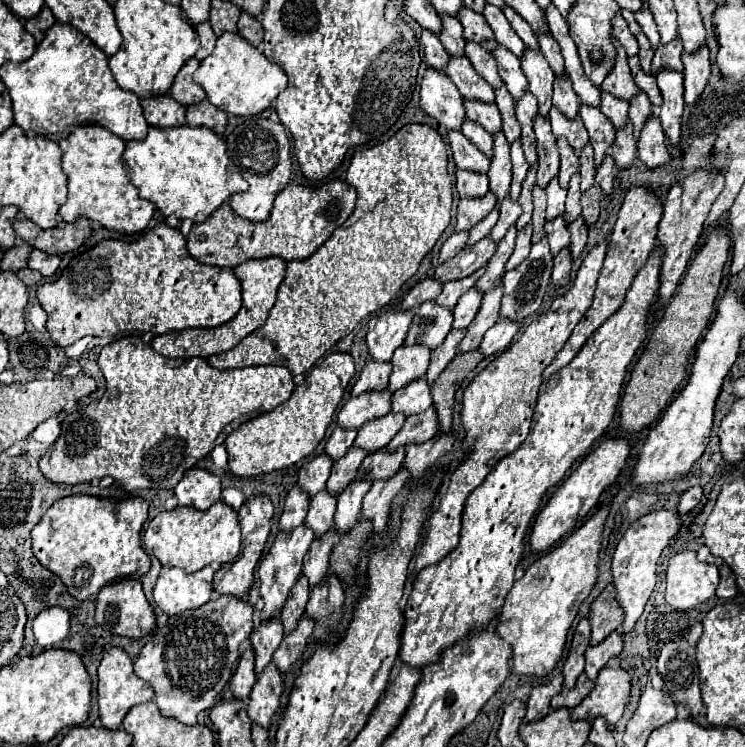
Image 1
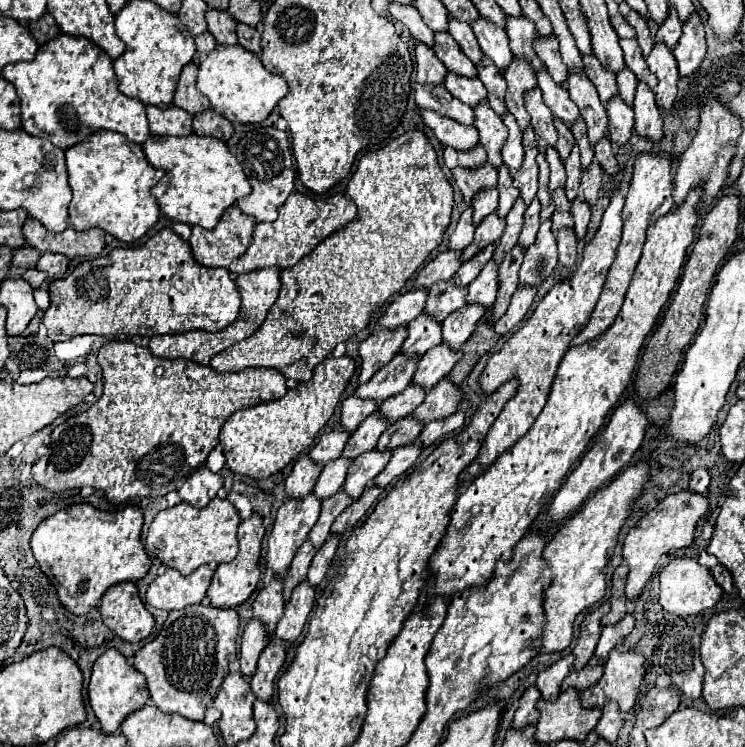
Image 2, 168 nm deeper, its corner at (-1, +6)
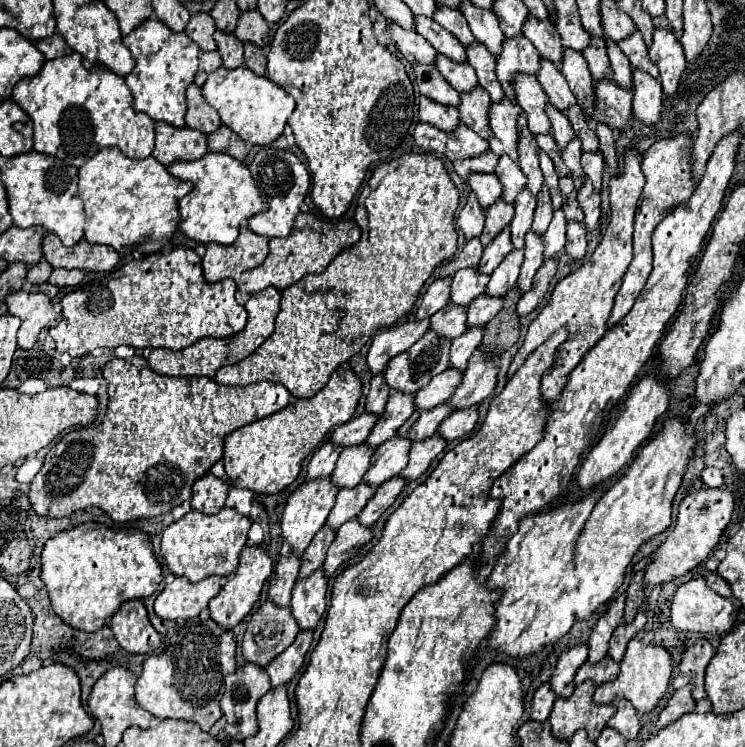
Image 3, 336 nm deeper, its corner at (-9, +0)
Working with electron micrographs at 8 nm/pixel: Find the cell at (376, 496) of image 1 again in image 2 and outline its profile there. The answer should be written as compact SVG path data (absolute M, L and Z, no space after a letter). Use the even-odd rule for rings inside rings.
M415 441L411 445L405 445L405 447L399 447L393 451L387 467L375 477L373 485L377 487L387 487L395 477L403 475L413 463L415 459L421 455L421 441Z

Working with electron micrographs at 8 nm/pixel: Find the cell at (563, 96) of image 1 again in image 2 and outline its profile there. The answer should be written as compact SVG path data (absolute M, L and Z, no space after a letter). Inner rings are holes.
M537 37L537 41L535 41L535 53L545 63L549 75L553 77L553 81L557 85L565 85L565 81L567 81L567 67L561 61L559 43L555 41L555 37L549 37L549 39Z

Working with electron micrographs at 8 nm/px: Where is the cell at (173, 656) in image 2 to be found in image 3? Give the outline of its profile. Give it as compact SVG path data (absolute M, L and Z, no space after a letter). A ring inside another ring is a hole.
M189 619L171 637L169 647L143 661L143 673L137 679L137 703L157 719L185 719L209 731L221 719L219 701L223 697L223 679L235 673L235 639L231 631L221 631L215 621Z

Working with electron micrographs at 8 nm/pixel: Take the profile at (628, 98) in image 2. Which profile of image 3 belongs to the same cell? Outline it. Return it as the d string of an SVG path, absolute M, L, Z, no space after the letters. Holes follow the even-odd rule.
M607 39L607 53L609 53L609 61L611 61L613 79L615 79L621 87L631 89L631 75L633 75L633 69L631 69L629 59L623 55L623 51L619 51L617 43L611 41L611 39Z

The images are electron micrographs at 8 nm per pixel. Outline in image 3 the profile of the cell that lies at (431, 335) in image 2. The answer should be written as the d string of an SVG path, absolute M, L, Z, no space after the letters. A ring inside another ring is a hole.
M447 303L431 317L431 329L439 331L439 335L447 339L457 339L467 329L467 307L455 307Z

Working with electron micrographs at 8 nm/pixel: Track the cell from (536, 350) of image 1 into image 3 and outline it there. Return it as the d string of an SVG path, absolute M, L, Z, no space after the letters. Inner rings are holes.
M627 149L623 173L609 181L611 221L609 221L609 227L607 227L601 243L597 245L597 249L593 251L593 255L587 263L583 263L577 271L569 273L567 277L563 277L555 285L555 289L551 291L549 303L529 323L527 341L523 341L521 349L515 353L515 359L509 367L507 377L511 377L519 369L519 365L527 359L527 355L531 351L535 351L551 333L555 333L563 325L569 327L569 339L557 349L551 369L547 369L543 379L541 379L541 393L543 393L543 399L547 399L549 403L559 399L559 395L561 395L561 391L563 391L563 387L569 379L569 373L575 369L575 365L585 357L585 353L607 331L607 319L609 319L609 313L611 313L611 307L613 307L613 299L615 299L615 295L621 287L621 279L623 279L623 275L625 275L625 271L631 263L633 215L635 215L635 209L637 209L637 201L639 201L639 195L643 191L643 185L645 185L645 175L641 171L641 157L639 157L637 149Z

